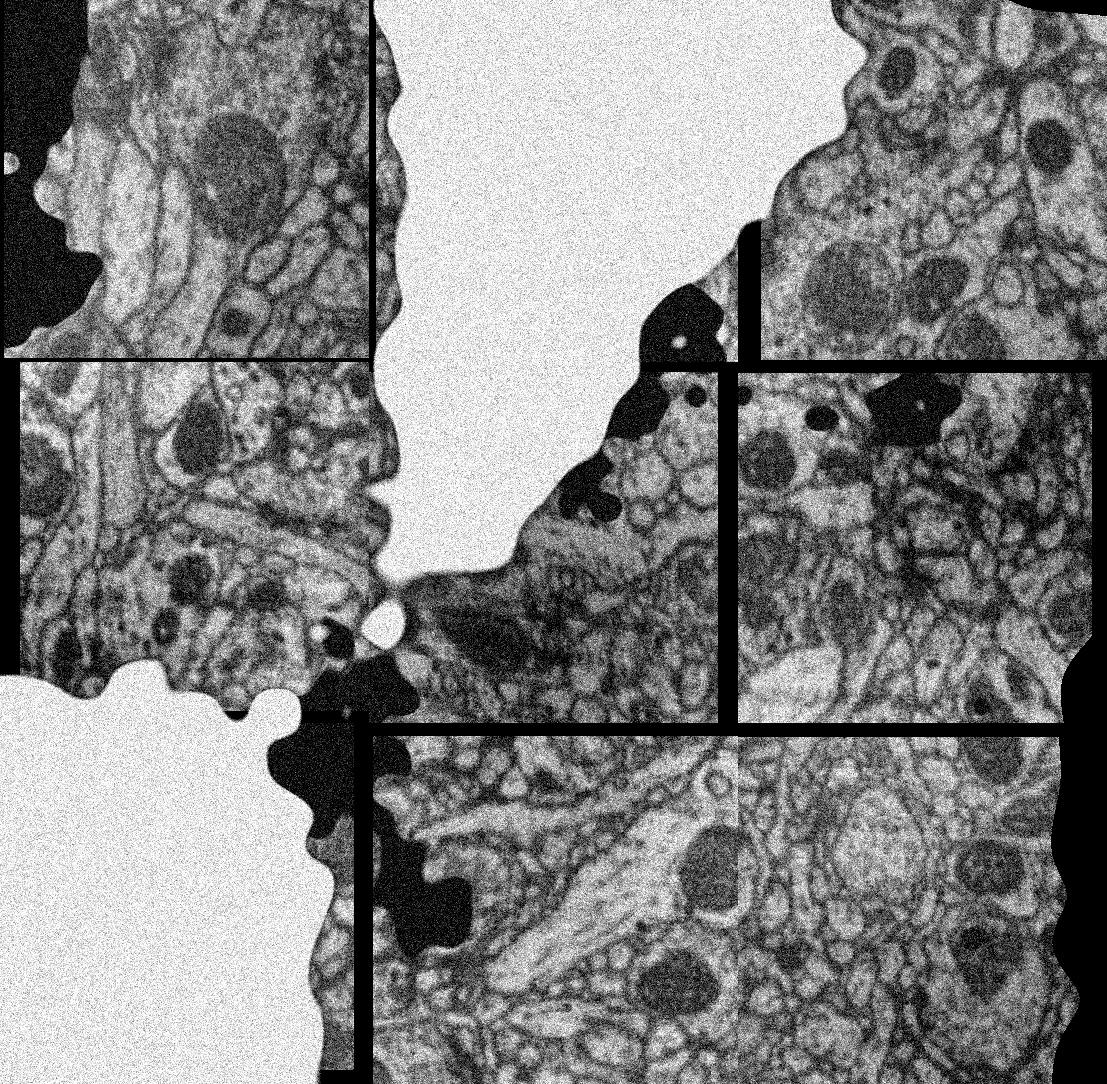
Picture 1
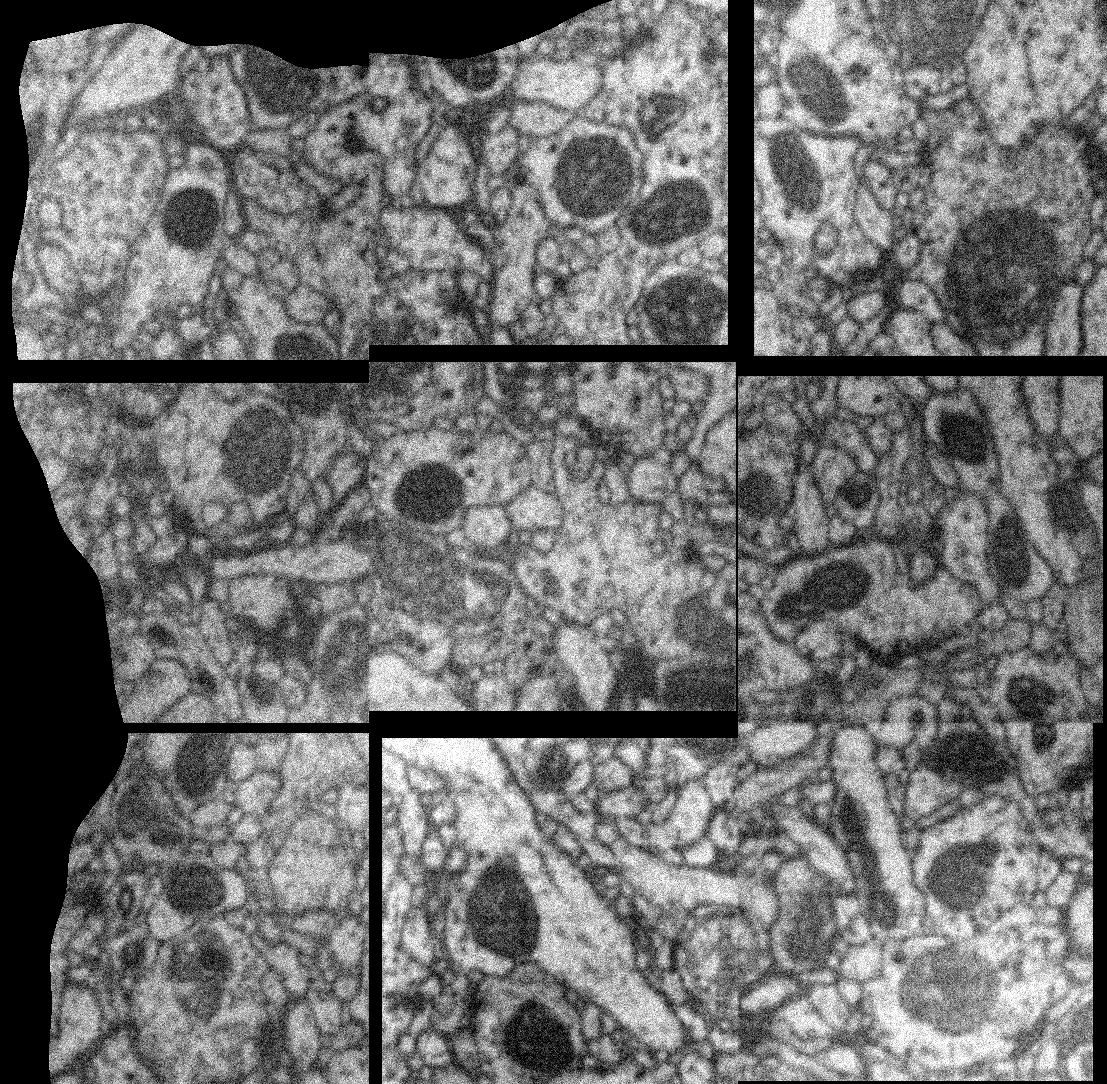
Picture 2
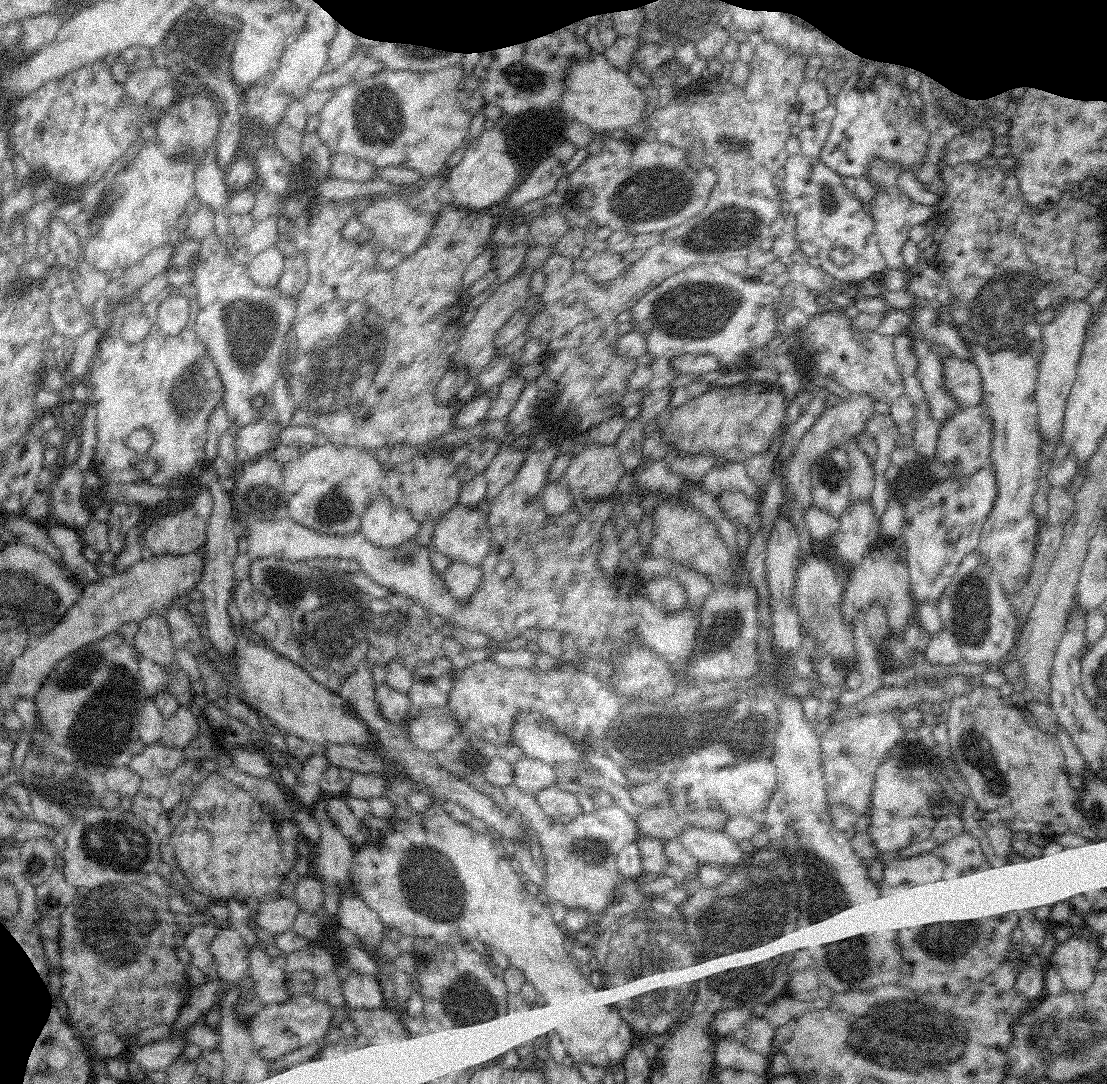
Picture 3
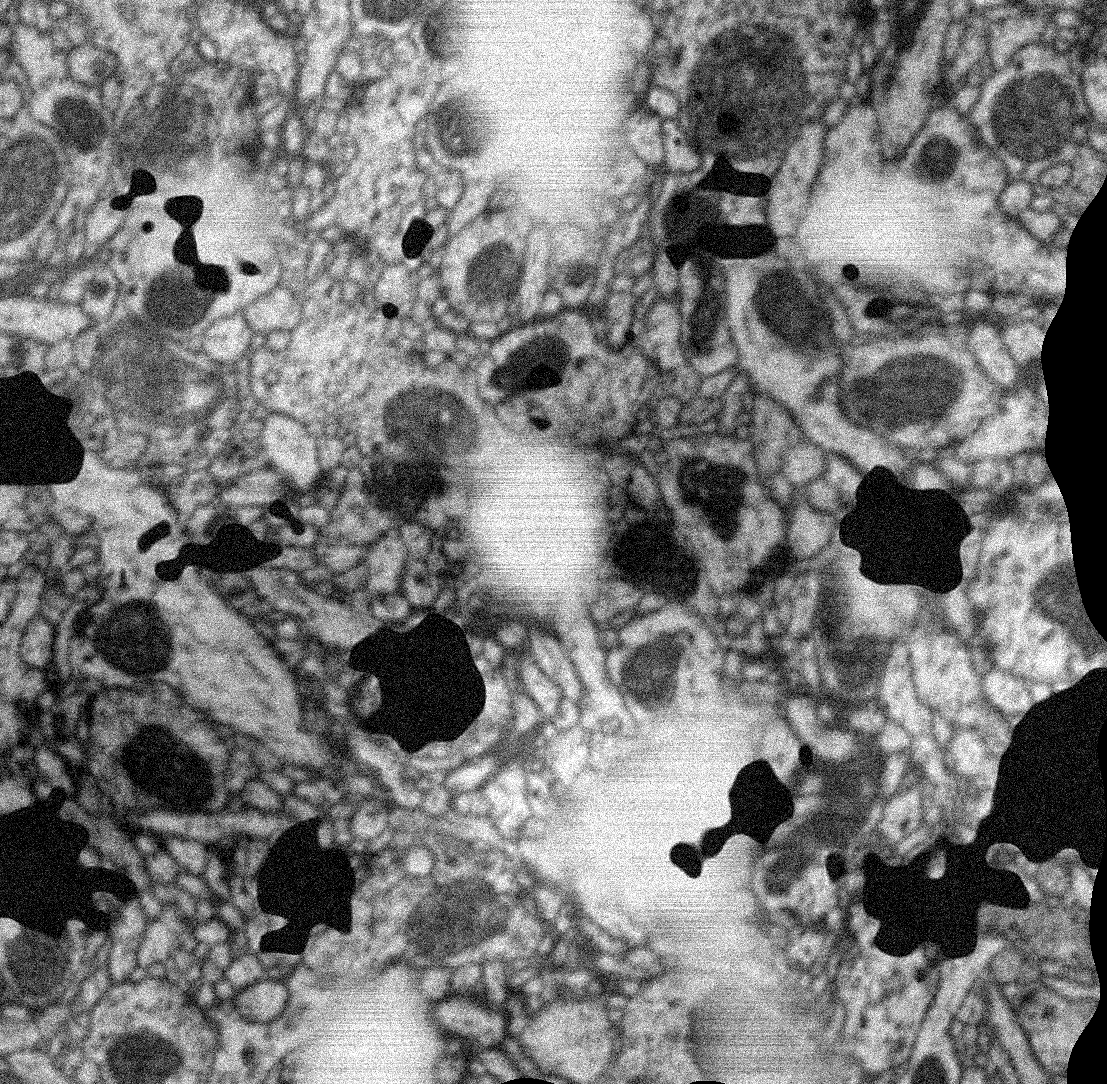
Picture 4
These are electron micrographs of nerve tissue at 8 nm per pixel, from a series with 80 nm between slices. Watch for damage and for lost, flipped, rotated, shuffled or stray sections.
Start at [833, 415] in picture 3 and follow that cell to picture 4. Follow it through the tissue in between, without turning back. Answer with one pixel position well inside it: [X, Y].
[568, 246]

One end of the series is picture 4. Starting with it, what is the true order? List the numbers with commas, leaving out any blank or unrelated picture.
4, 2, 1, 3

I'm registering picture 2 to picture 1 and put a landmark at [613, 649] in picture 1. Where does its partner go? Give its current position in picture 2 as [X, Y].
[578, 675]

